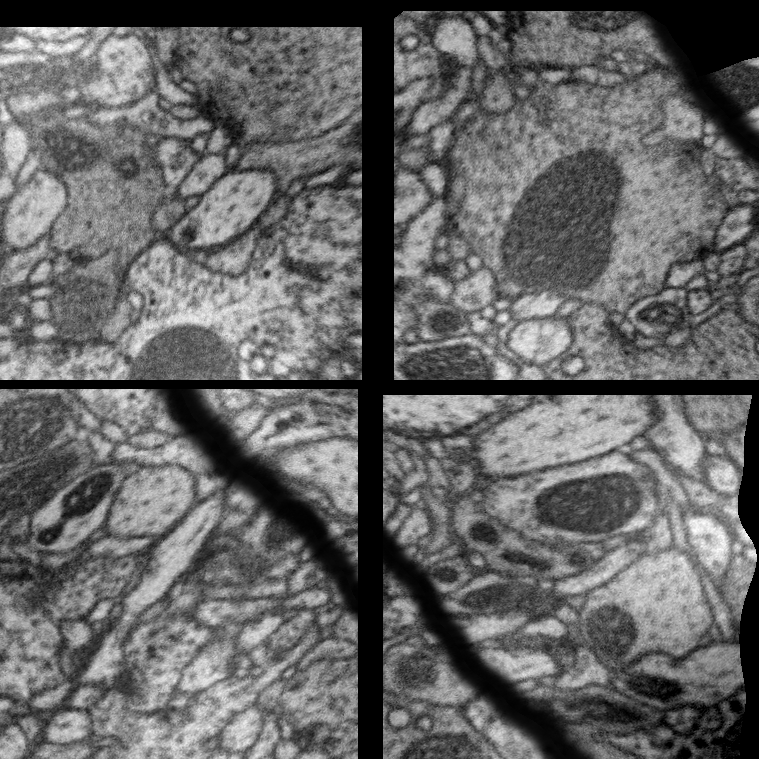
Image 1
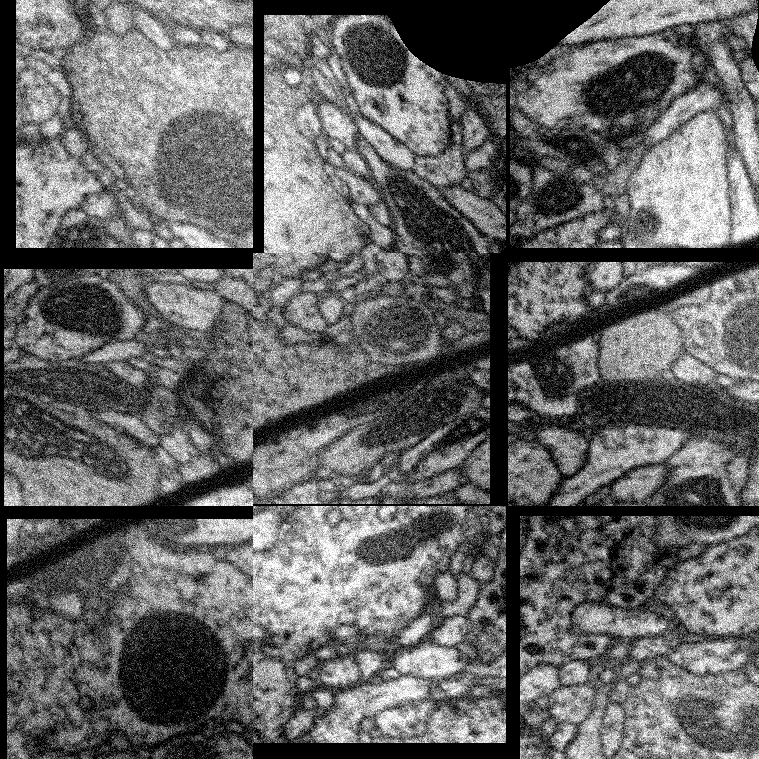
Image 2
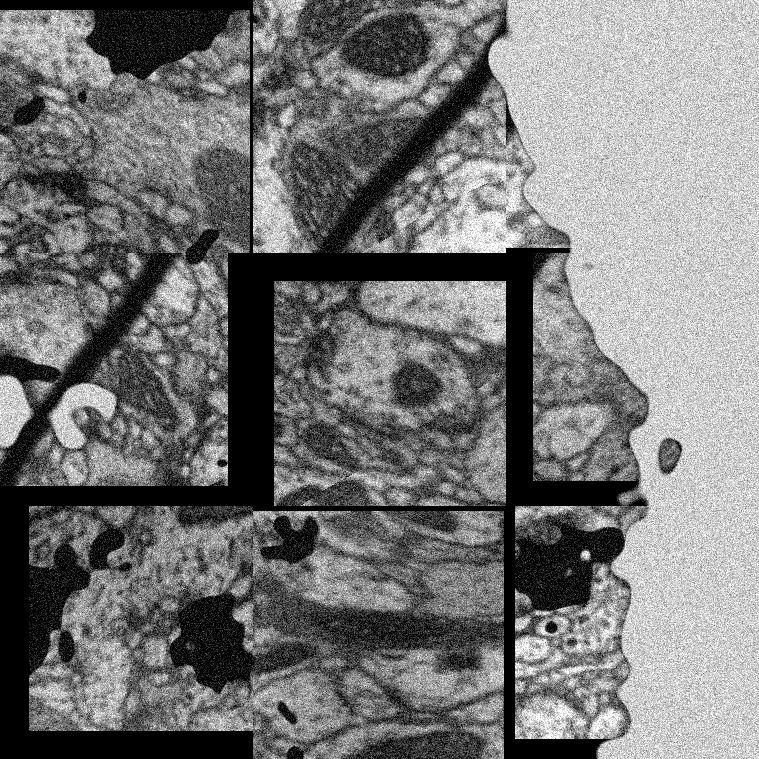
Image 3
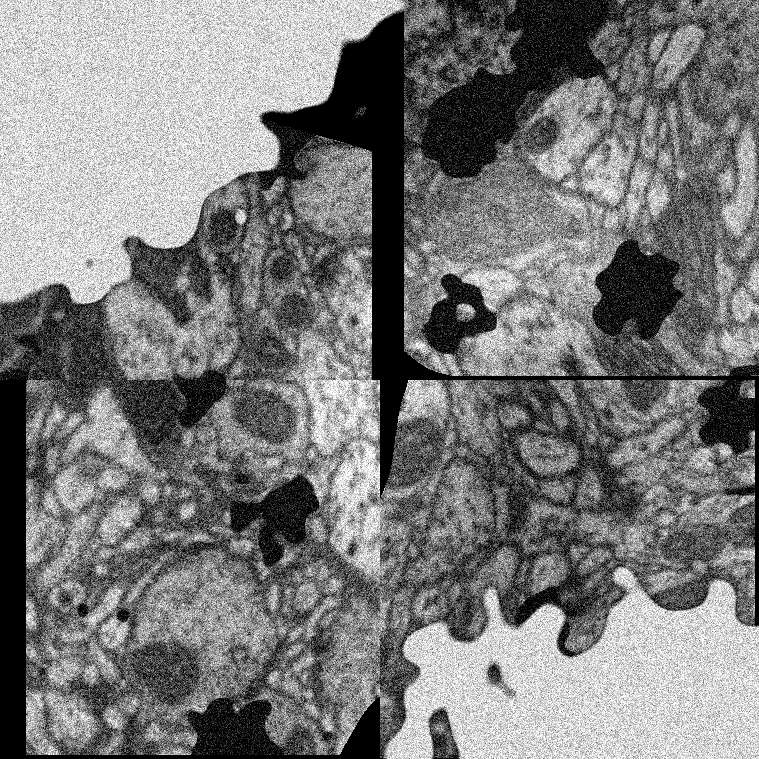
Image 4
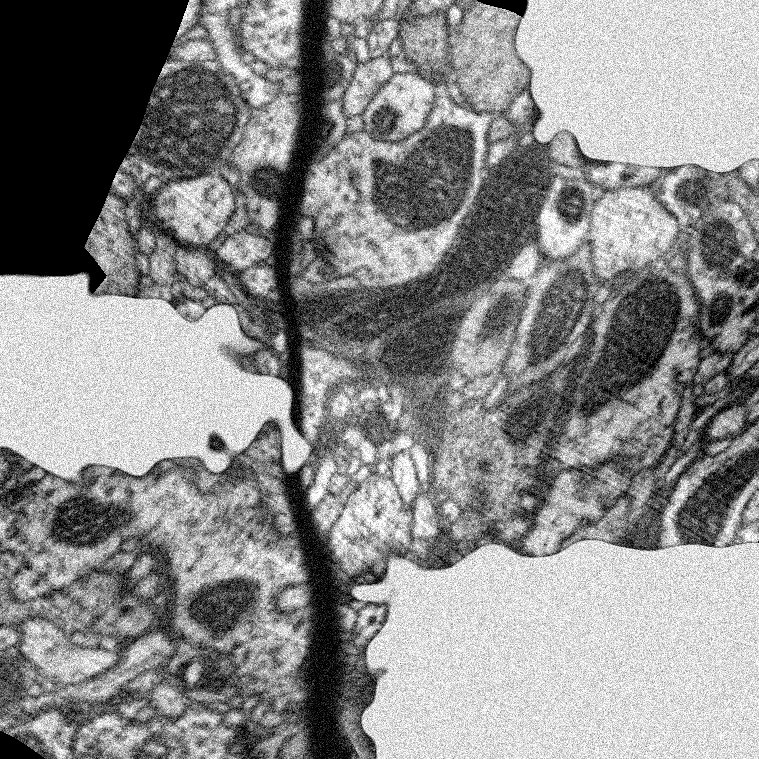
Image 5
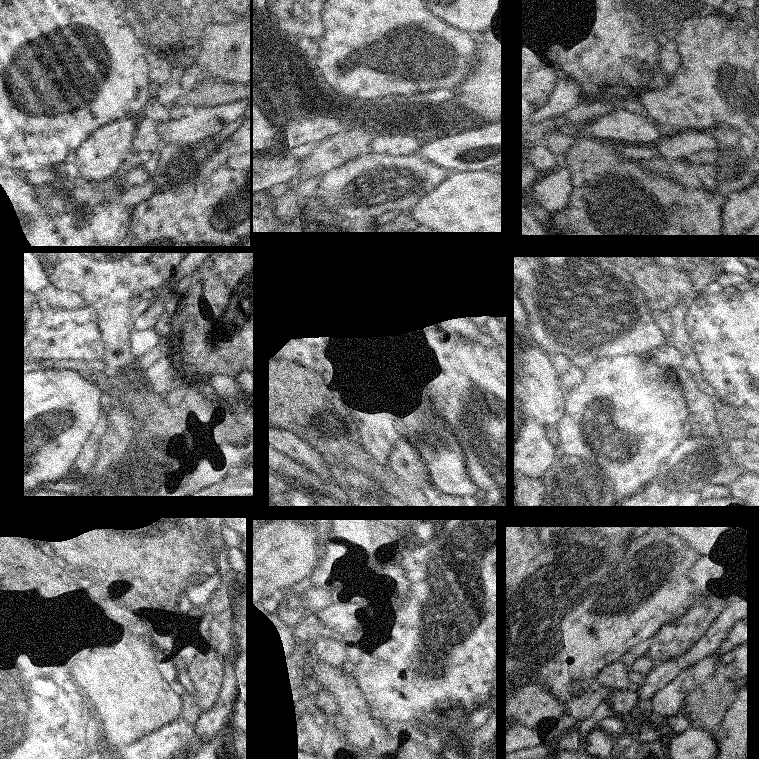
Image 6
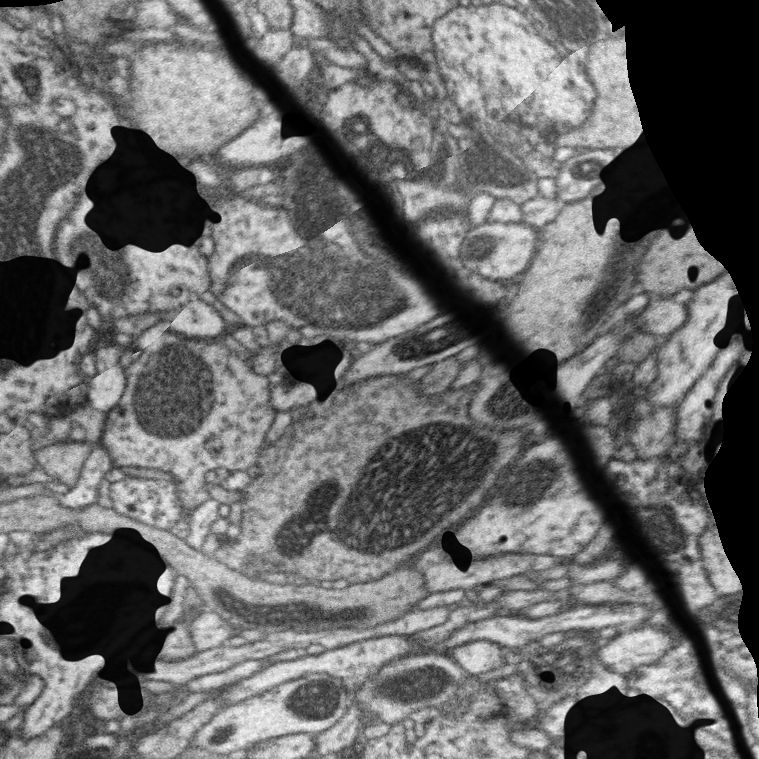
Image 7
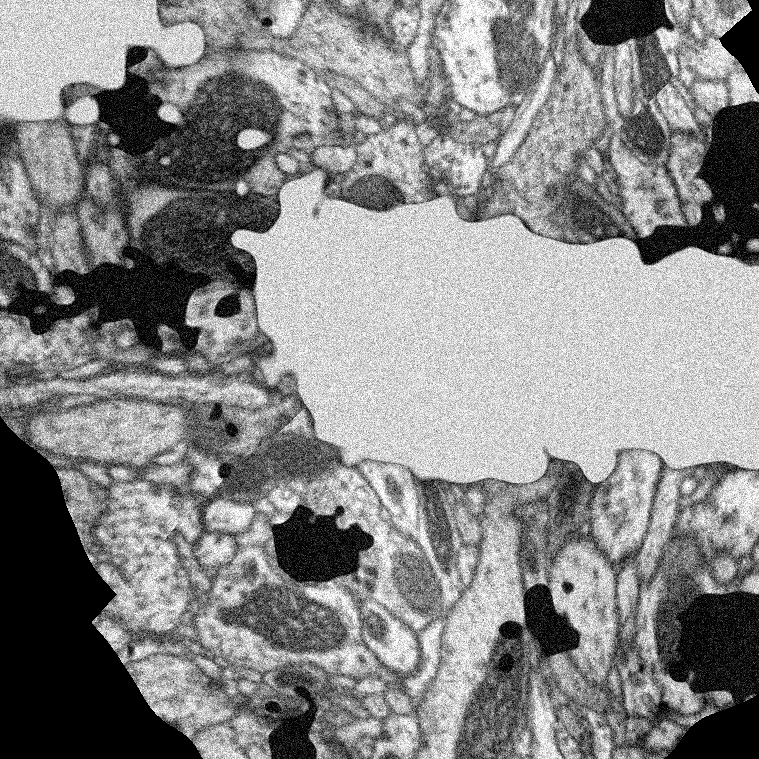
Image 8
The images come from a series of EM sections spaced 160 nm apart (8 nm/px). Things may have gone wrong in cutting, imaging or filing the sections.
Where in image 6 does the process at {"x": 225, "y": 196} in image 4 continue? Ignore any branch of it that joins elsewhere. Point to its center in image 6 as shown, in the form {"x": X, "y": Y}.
{"x": 467, "y": 2}

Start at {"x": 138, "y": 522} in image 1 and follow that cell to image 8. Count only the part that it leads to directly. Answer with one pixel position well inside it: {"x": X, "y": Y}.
{"x": 584, "y": 599}

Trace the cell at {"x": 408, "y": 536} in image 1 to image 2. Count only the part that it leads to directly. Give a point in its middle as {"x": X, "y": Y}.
{"x": 474, "y": 127}

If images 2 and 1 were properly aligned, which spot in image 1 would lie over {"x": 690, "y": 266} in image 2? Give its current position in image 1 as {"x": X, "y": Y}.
{"x": 668, "y": 646}

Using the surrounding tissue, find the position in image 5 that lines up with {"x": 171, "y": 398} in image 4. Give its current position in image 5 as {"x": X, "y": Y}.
{"x": 331, "y": 292}

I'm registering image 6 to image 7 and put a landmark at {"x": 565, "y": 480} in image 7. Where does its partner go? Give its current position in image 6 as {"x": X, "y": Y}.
{"x": 674, "y": 564}

